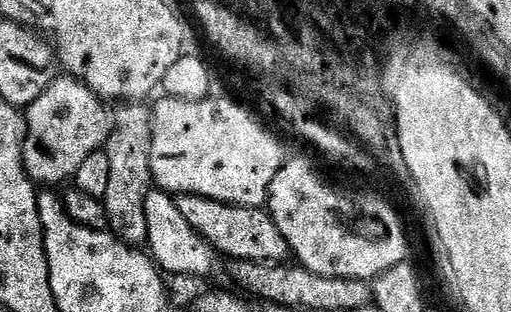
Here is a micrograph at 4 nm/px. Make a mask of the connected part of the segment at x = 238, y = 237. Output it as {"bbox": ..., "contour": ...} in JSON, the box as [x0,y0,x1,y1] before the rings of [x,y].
{"bbox":[174,193,291,263],"contour":[[[180,193],[174,197],[176,211],[188,219],[188,223],[197,231],[215,254],[226,256],[226,259],[240,261],[264,261],[282,263],[291,256],[280,227],[270,218],[265,208],[249,209],[243,205],[229,205],[216,199],[208,199],[191,193]]]}

